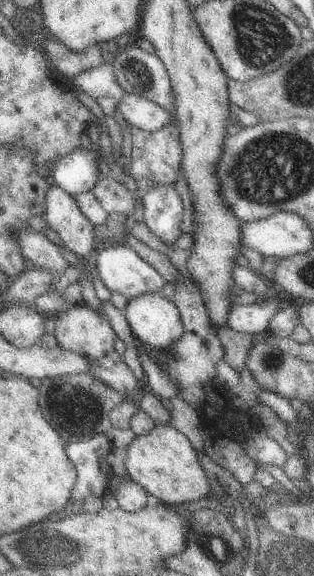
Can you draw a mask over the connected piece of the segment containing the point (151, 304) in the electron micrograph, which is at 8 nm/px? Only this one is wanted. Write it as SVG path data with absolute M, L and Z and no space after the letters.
M161 291L129 300L125 315L133 336L148 350L171 347L184 331L180 312Z

